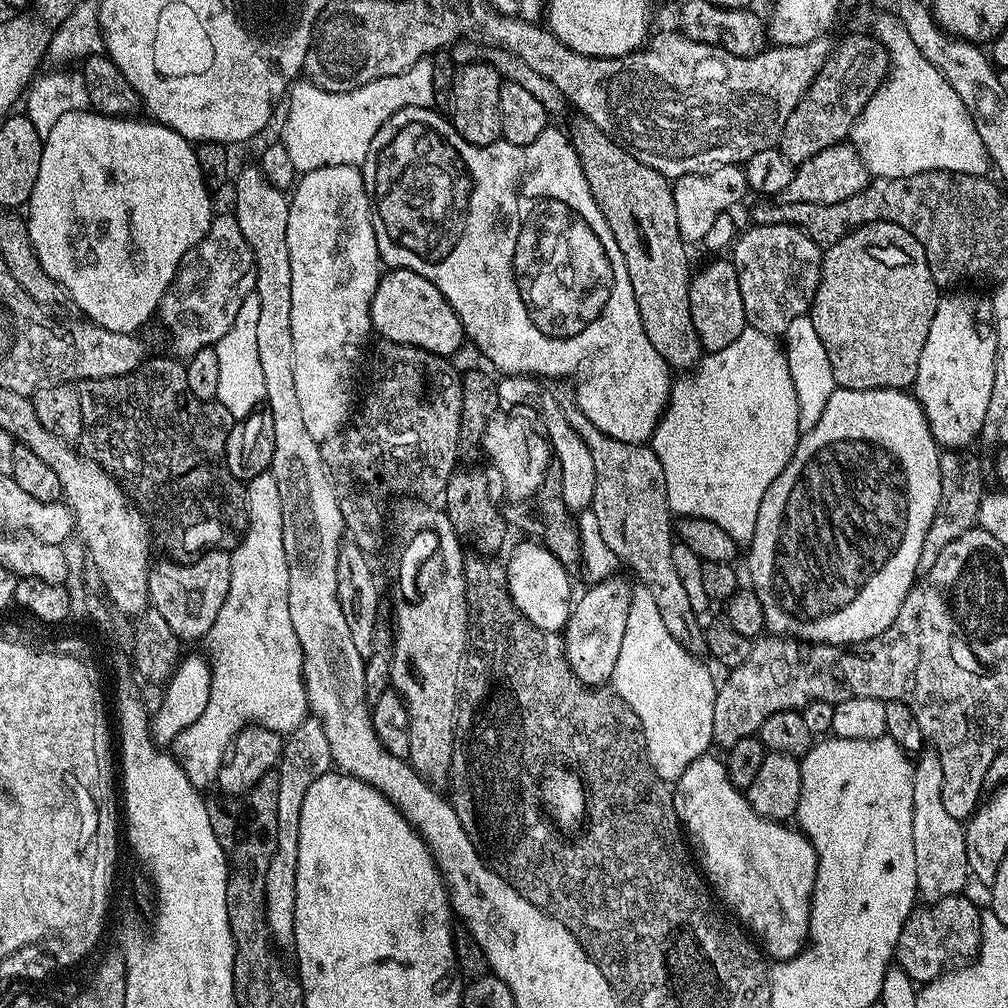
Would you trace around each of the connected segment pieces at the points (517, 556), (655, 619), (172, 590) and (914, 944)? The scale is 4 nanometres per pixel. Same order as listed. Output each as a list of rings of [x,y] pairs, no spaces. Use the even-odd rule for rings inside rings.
[[[524,540],[512,552],[510,562],[507,561],[506,567],[509,574],[509,583],[516,586],[521,582],[520,588],[511,589],[512,599],[516,606],[532,625],[538,626],[547,632],[560,632],[564,625],[568,623],[568,616],[571,612],[572,597],[570,598],[570,574],[557,557],[549,551],[544,545],[534,540]]]
[[[636,586],[632,590],[630,614],[626,614],[626,634],[622,634],[622,646],[618,649],[618,660],[614,662],[611,687],[617,696],[621,696],[638,714],[640,730],[644,738],[644,750],[652,769],[665,782],[674,782],[694,762],[694,758],[705,755],[714,741],[714,698],[718,687],[712,681],[703,659],[690,655],[670,630],[666,630],[666,622],[662,622],[662,614],[658,610],[658,602],[650,590]]]
[[[209,550],[187,562],[173,562],[171,559],[160,560],[148,570],[148,603],[151,611],[162,614],[162,622],[170,626],[170,630],[181,641],[196,640],[207,637],[208,631],[214,626],[214,618],[218,618],[218,610],[222,610],[222,602],[226,602],[230,574],[230,555],[224,550]]]
[[[964,894],[947,896],[929,903],[924,909],[913,911],[902,926],[894,960],[911,981],[934,980],[953,963],[952,959],[964,962],[975,957],[980,946],[980,912],[966,897]]]

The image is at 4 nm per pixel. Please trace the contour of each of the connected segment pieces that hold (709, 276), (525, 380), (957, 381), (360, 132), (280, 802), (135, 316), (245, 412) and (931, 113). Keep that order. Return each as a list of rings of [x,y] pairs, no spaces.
[[[731,259],[716,260],[706,265],[697,276],[695,273],[688,286],[688,297],[690,318],[705,353],[722,350],[743,334],[748,319],[742,306],[742,290],[738,290],[738,270],[732,265]]]
[[[510,374],[503,377],[498,383],[498,400],[501,405],[508,406],[534,406],[540,403],[546,420],[545,429],[556,464],[560,466],[559,480],[561,484],[562,499],[569,511],[580,512],[587,509],[593,500],[594,494],[594,466],[598,463],[589,446],[581,440],[577,432],[568,426],[565,418],[555,400],[544,395],[539,381],[524,374]]]
[[[952,290],[937,299],[930,330],[926,334],[926,346],[922,346],[922,358],[918,358],[914,385],[915,398],[922,406],[932,437],[944,450],[967,449],[967,444],[983,433],[996,373],[996,330],[992,323],[991,299],[976,292],[960,291],[964,290]]]
[[[425,58],[396,76],[383,76],[374,82],[366,82],[366,86],[358,86],[349,92],[327,92],[311,82],[297,82],[292,85],[287,97],[288,113],[284,116],[284,137],[282,143],[286,154],[290,154],[290,162],[294,162],[297,173],[318,170],[322,166],[363,165],[366,154],[370,150],[370,142],[374,134],[398,110],[403,108],[432,108],[436,103],[434,94],[434,70],[431,59]]]
[[[305,718],[294,731],[283,737],[280,761],[274,769],[277,776],[276,849],[270,858],[270,866],[264,873],[264,913],[272,943],[280,950],[292,948],[294,882],[298,864],[298,818],[302,810],[302,798],[306,798],[306,790],[314,786],[316,779],[324,776],[332,767],[328,729],[321,721]]]
[[[95,110],[62,114],[62,118],[58,118],[58,122],[54,122],[54,130],[50,130],[48,135],[43,137],[42,162],[38,166],[38,176],[26,205],[28,238],[42,270],[54,282],[61,285],[67,299],[72,299],[88,315],[85,317],[91,323],[102,326],[111,332],[130,332],[133,334],[139,333],[139,328],[151,316],[153,319],[157,315],[160,299],[166,294],[182,258],[210,230],[214,215],[212,200],[208,197],[210,189],[205,184],[204,175],[198,166],[195,147],[189,140],[182,138],[182,134],[178,134],[174,129],[168,128],[164,124],[158,124],[151,118],[136,119],[140,118],[101,116]]]
[[[253,294],[245,298],[242,306],[238,306],[238,314],[234,318],[230,330],[226,330],[226,334],[222,334],[222,338],[214,345],[218,358],[218,388],[215,399],[234,418],[249,416],[251,412],[257,411],[261,407],[264,400],[262,366],[258,366],[256,331],[258,331],[258,298]]]
[[[880,14],[877,17],[871,31],[888,51],[890,67],[884,83],[868,99],[850,133],[851,143],[868,167],[869,173],[876,178],[906,178],[919,172],[960,172],[964,176],[984,176],[989,171],[990,161],[978,138],[972,115],[966,110],[958,94],[954,94],[942,74],[938,74],[938,70],[934,70],[934,66],[930,66],[930,62],[922,58],[918,48],[910,42],[904,25],[895,16]]]

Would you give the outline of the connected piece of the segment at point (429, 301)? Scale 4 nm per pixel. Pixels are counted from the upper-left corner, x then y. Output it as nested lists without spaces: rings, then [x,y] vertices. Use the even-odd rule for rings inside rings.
[[[393,268],[381,275],[374,290],[370,318],[372,332],[378,334],[377,337],[418,346],[445,358],[455,357],[460,343],[466,340],[458,314],[454,314],[450,302],[440,293],[438,286],[422,278],[422,274],[414,274],[414,270],[409,268]]]

